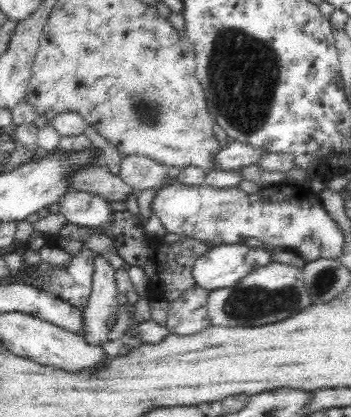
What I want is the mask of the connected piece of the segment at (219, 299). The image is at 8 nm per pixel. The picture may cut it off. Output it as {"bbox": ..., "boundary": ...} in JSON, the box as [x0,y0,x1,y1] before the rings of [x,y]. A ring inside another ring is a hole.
{"bbox":[207,262,312,327],"boundary":[[[271,262],[256,267],[235,285],[210,291],[207,301],[210,323],[223,327],[257,327],[293,317],[312,304],[303,281],[302,268],[297,266]]]}

